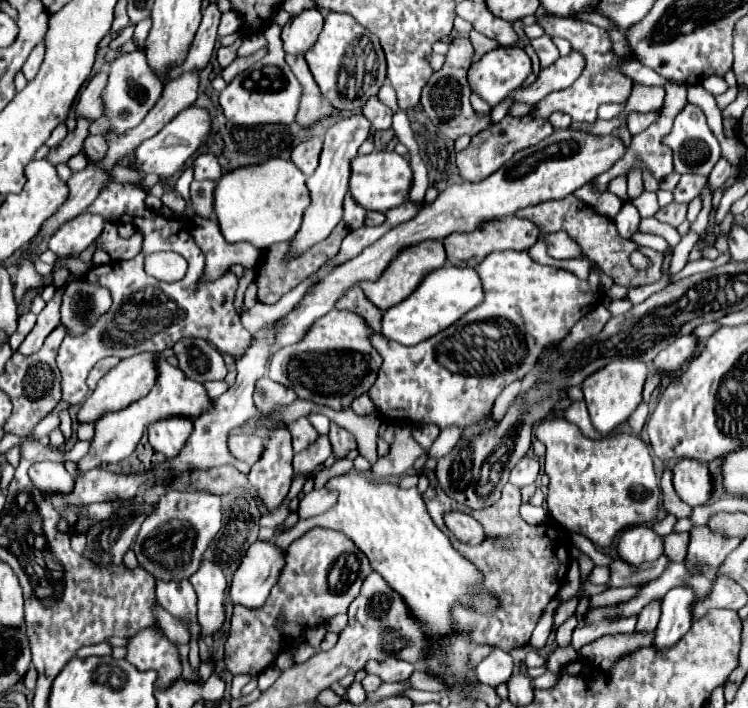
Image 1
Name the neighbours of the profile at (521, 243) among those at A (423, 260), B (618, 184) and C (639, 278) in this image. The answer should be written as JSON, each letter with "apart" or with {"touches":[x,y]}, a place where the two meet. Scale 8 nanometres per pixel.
{"A":{"touches":[444,251]},"B":"apart","C":{"touches":[529,220]}}

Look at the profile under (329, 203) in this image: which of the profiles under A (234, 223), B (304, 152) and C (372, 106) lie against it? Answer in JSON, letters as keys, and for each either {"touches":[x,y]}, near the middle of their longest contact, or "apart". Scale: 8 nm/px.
{"A":{"touches":[305,209]},"B":{"touches":[318,158]},"C":{"touches":[366,117]}}

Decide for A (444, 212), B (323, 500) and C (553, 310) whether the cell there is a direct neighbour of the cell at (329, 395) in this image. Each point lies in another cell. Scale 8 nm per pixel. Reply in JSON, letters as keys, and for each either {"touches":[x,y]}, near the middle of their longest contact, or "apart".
{"A":{"touches":[307,330]},"B":"apart","C":{"touches":[380,360]}}

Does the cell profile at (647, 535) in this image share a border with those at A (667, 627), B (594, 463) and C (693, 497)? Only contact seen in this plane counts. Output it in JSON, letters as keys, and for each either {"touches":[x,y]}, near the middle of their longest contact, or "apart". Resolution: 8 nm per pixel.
{"A":"apart","B":{"touches":[631,527]},"C":"apart"}

